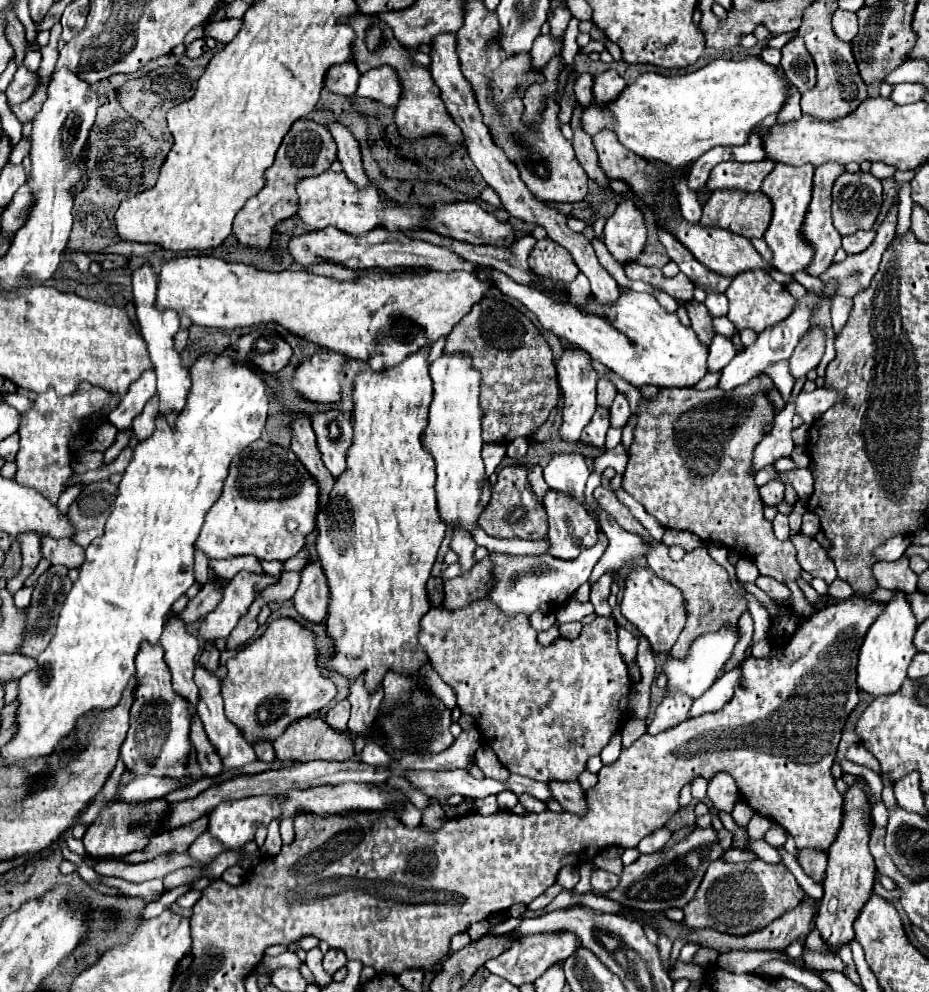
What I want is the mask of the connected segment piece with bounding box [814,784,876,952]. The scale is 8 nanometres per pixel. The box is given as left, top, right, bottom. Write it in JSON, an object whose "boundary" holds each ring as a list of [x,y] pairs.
{"boundary":[[[854,784],[848,788],[844,796],[844,822],[840,828],[840,834],[832,848],[828,850],[828,868],[826,868],[826,880],[824,880],[824,898],[820,900],[818,916],[816,916],[816,930],[820,932],[822,940],[830,946],[830,950],[838,950],[844,944],[850,944],[854,940],[854,920],[860,914],[860,908],[868,902],[868,896],[872,896],[872,884],[876,876],[876,866],[872,860],[872,854],[868,852],[868,840],[870,840],[870,804],[866,800],[866,794],[862,792],[862,784]]]}

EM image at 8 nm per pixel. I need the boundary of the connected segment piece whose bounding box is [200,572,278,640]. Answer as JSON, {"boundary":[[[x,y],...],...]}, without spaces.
{"boundary":[[[238,572],[224,590],[224,596],[214,612],[210,612],[200,622],[200,634],[206,640],[214,638],[226,638],[240,616],[248,612],[248,606],[254,602],[256,592],[262,592],[264,588],[276,584],[278,578],[270,574],[254,574],[254,572]]]}

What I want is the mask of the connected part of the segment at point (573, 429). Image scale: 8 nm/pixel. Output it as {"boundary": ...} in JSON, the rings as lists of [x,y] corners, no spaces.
{"boundary":[[[564,350],[560,362],[556,364],[558,370],[558,384],[562,390],[562,398],[564,398],[564,408],[562,408],[562,426],[558,430],[560,440],[564,442],[578,442],[580,440],[580,432],[584,430],[584,426],[588,424],[588,420],[592,420],[592,414],[596,412],[596,380],[598,374],[594,372],[594,368],[590,366],[590,356],[582,350]]]}

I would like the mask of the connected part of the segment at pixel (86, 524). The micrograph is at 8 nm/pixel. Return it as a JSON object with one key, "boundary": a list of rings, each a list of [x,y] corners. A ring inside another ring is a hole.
{"boundary":[[[110,480],[92,482],[70,506],[68,518],[76,528],[76,536],[72,540],[82,548],[88,548],[88,544],[104,532],[106,518],[110,516],[116,500],[116,488],[118,486]]]}

